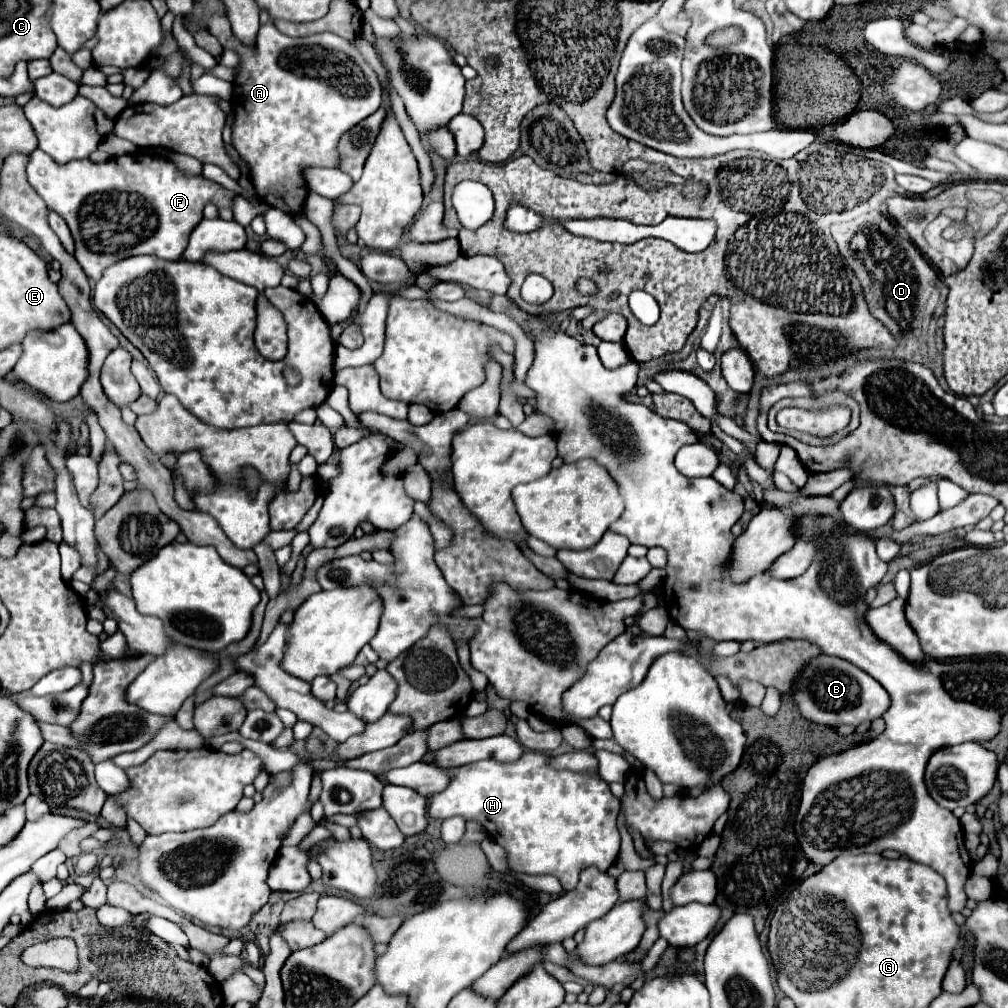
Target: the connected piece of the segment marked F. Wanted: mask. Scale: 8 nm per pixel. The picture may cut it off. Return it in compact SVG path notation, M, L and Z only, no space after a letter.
M36 149L30 153L26 175L28 183L44 199L48 209L56 211L68 223L76 241L74 257L78 263L82 263L84 273L94 281L102 277L102 271L108 265L132 255L156 255L160 259L178 261L188 245L190 233L202 221L202 209L208 203L214 203L218 209L232 207L236 197L234 191L224 189L216 181L204 179L202 175L186 175L170 159L146 151L112 157L106 163L82 159L58 165L54 159L50 159L50 155Z

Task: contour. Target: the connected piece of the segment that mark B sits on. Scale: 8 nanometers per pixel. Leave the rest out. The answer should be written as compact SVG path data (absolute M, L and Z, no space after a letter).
M824 653L816 655L804 665L800 675L794 679L794 687L790 691L790 697L804 719L830 727L860 725L862 721L872 721L880 717L890 705L886 689L876 679L872 679L850 661Z

